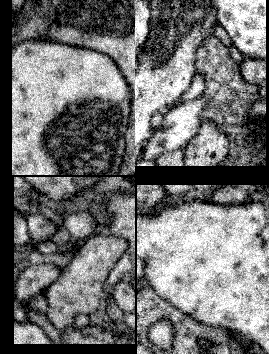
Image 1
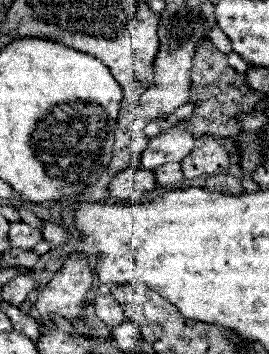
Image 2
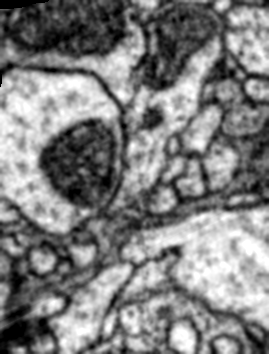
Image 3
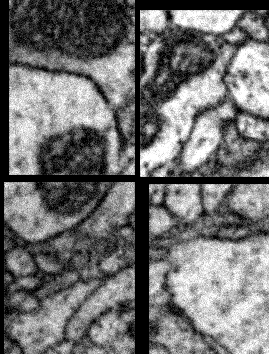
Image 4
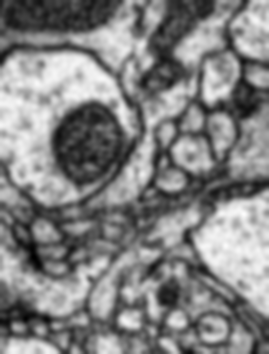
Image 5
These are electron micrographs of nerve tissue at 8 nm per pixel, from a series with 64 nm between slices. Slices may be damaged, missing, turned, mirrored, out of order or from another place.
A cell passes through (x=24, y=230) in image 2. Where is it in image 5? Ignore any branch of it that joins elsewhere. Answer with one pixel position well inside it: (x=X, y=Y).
(x=43, y=231)

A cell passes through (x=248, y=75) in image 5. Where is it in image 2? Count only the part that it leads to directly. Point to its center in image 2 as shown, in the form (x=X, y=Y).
(x=263, y=79)

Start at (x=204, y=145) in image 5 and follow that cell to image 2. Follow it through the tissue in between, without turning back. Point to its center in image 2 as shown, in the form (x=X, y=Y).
(x=168, y=175)

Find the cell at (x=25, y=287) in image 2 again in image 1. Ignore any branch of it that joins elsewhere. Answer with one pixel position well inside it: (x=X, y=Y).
(x=36, y=279)

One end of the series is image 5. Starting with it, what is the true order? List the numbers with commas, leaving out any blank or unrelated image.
5, 4, 3, 1, 2

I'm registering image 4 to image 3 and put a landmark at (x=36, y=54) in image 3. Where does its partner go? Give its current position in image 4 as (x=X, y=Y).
(x=39, y=50)

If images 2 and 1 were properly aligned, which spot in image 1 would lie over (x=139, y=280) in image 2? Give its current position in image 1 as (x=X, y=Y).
(x=141, y=287)

